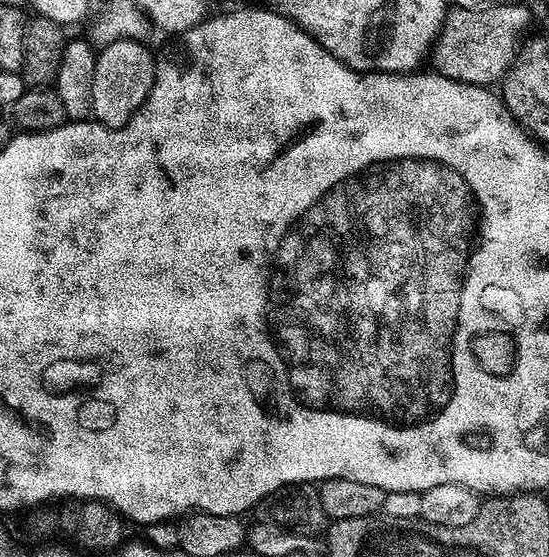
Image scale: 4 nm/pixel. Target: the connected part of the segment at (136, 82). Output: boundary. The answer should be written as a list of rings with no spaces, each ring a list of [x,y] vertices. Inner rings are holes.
[[[116,40],[101,47],[96,54],[96,68],[92,76],[92,104],[90,112],[93,121],[107,130],[118,130],[132,120],[132,116],[144,105],[154,86],[155,55],[150,55],[149,45],[136,40]]]

